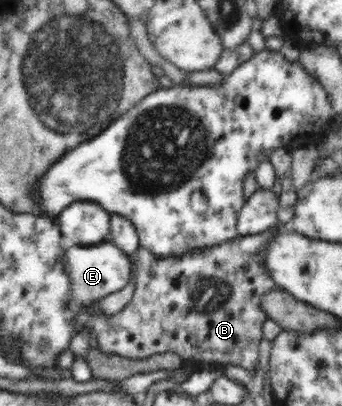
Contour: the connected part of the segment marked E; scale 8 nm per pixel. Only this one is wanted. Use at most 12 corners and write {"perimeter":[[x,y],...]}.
{"perimeter":[[111,241],[69,246],[73,296],[93,300],[128,285],[128,256]]}

